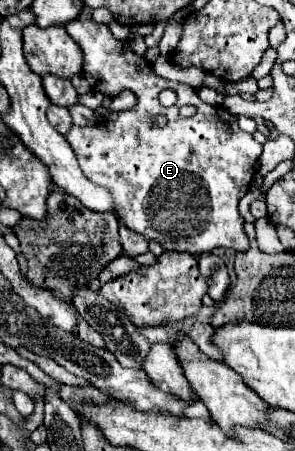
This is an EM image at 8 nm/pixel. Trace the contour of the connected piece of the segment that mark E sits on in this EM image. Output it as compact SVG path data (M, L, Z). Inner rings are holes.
M72 20L64 28L84 52L82 74L92 90L114 96L128 88L138 98L138 104L120 112L118 120L98 122L96 126L72 124L66 134L84 174L92 182L112 190L124 224L148 240L158 240L166 250L190 254L210 252L218 246L234 248L236 252L248 250L238 200L250 188L262 144L252 134L242 132L236 116L224 106L210 106L190 86L156 76L150 62L136 56L128 42L116 40L106 24ZM164 88L178 94L178 102L170 108L158 102L158 94ZM182 104L194 104L198 110L196 116L178 116ZM156 114L166 116L168 126L152 126Z

